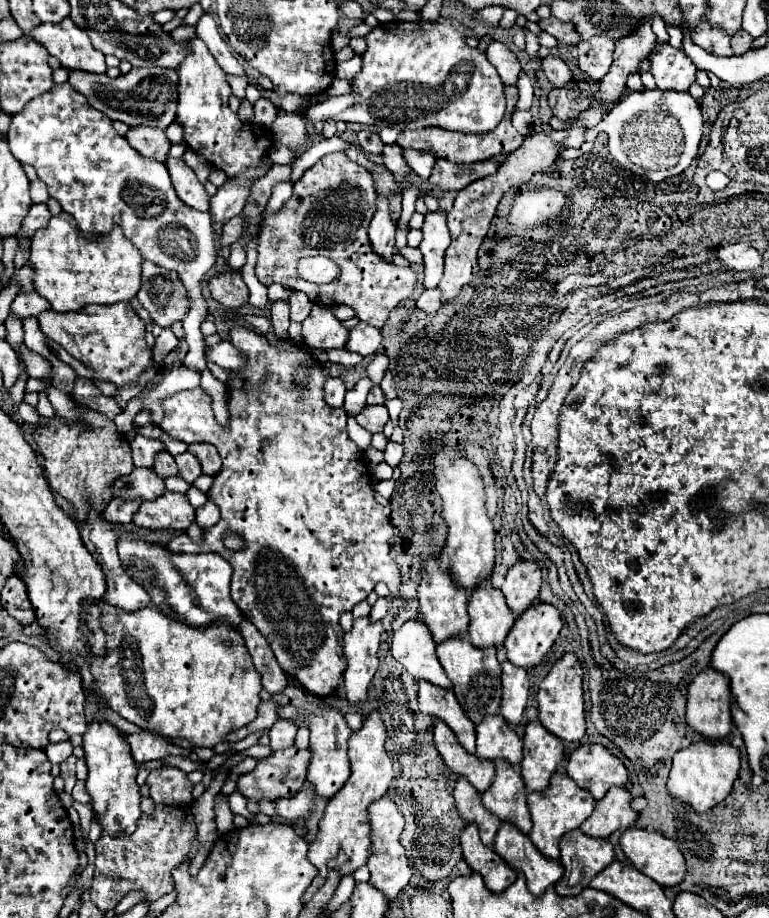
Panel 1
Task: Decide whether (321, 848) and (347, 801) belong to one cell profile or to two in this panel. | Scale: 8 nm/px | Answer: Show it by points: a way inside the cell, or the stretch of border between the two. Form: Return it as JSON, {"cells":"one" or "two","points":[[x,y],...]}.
{"cells":"one","points":[[331,814]]}

